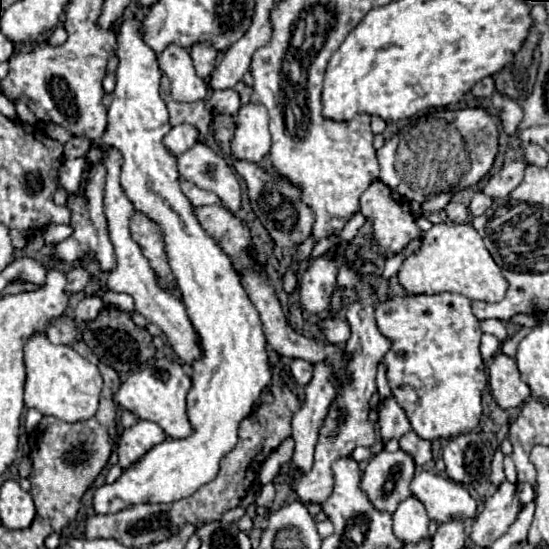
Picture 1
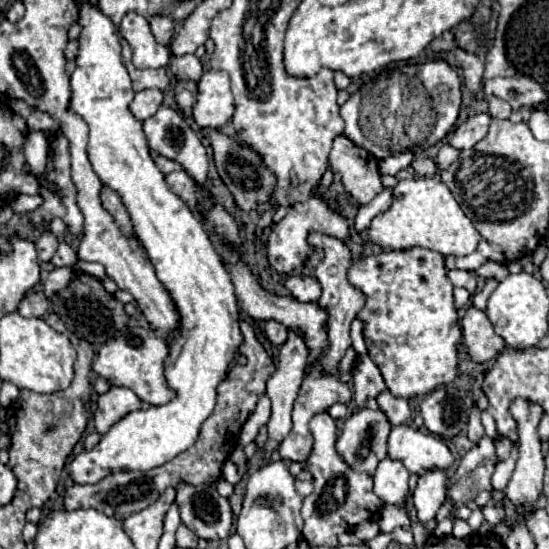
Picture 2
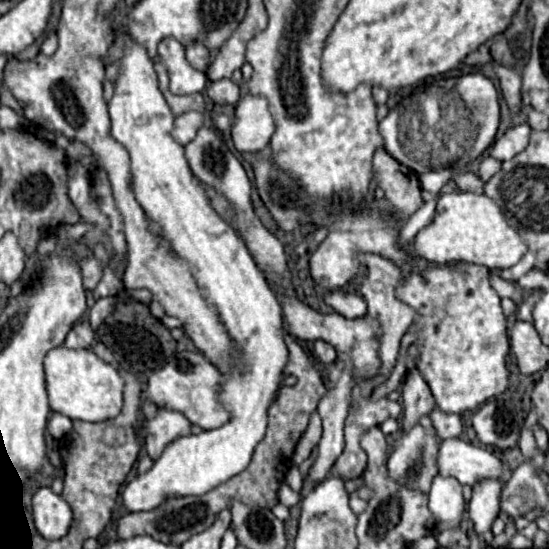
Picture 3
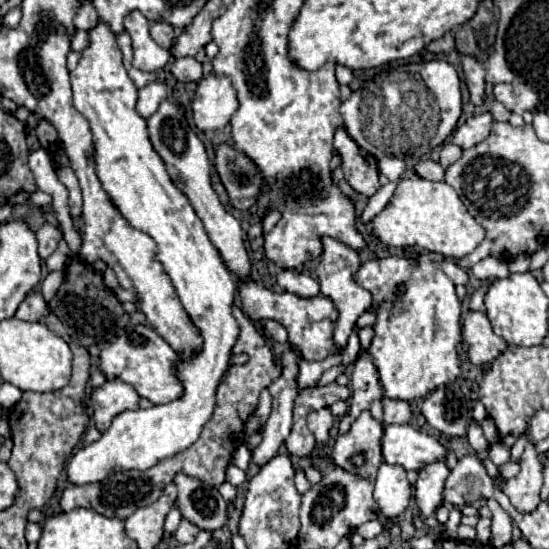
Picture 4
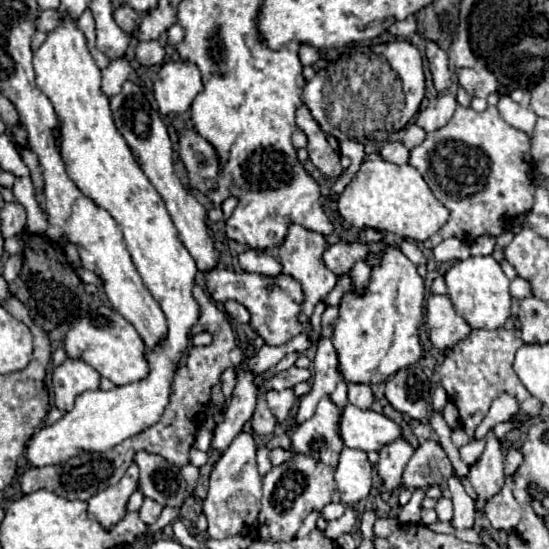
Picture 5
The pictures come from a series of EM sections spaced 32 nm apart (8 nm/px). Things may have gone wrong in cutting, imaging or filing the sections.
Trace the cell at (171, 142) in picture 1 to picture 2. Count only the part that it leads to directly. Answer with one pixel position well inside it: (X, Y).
(144, 105)

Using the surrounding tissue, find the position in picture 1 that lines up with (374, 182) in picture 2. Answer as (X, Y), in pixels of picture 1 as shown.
(407, 225)

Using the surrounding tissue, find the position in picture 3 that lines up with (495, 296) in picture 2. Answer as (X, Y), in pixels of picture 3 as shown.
(541, 306)

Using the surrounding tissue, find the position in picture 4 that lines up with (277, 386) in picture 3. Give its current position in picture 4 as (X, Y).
(227, 364)

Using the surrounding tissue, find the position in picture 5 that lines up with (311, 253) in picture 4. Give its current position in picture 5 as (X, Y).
(273, 235)

